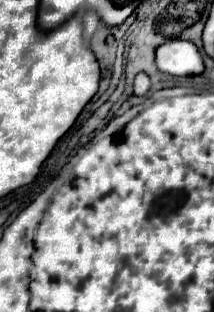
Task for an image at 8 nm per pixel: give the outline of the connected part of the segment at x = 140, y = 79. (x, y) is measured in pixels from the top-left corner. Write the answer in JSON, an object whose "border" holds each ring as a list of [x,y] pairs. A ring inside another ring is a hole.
{"border":[[[138,73],[134,81],[134,95],[146,95],[150,89],[150,77],[146,73]]]}

